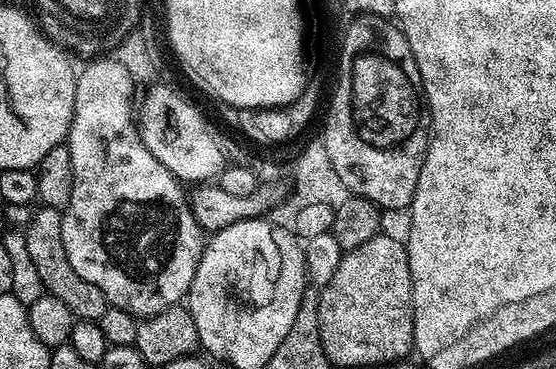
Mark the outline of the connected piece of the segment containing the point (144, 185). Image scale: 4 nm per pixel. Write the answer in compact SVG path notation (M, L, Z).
M102 56L97 60L87 61L85 65L86 67L83 70L79 69L76 74L74 115L72 116L72 124L68 135L68 145L72 152L74 183L72 184L72 200L67 204L66 209L62 211L64 252L68 252L68 260L72 264L72 268L76 268L77 274L84 280L88 280L88 284L96 284L96 288L100 288L100 292L104 292L109 305L145 320L154 314L159 314L162 310L167 310L169 306L179 305L189 295L190 285L196 276L196 268L202 259L204 232L198 227L198 221L190 207L190 199L183 183L179 182L172 172L168 172L168 168L164 168L164 164L160 164L160 160L156 160L156 156L152 156L152 152L148 152L142 134L138 131L136 98L134 102L136 78L130 74L124 63L114 56Z

